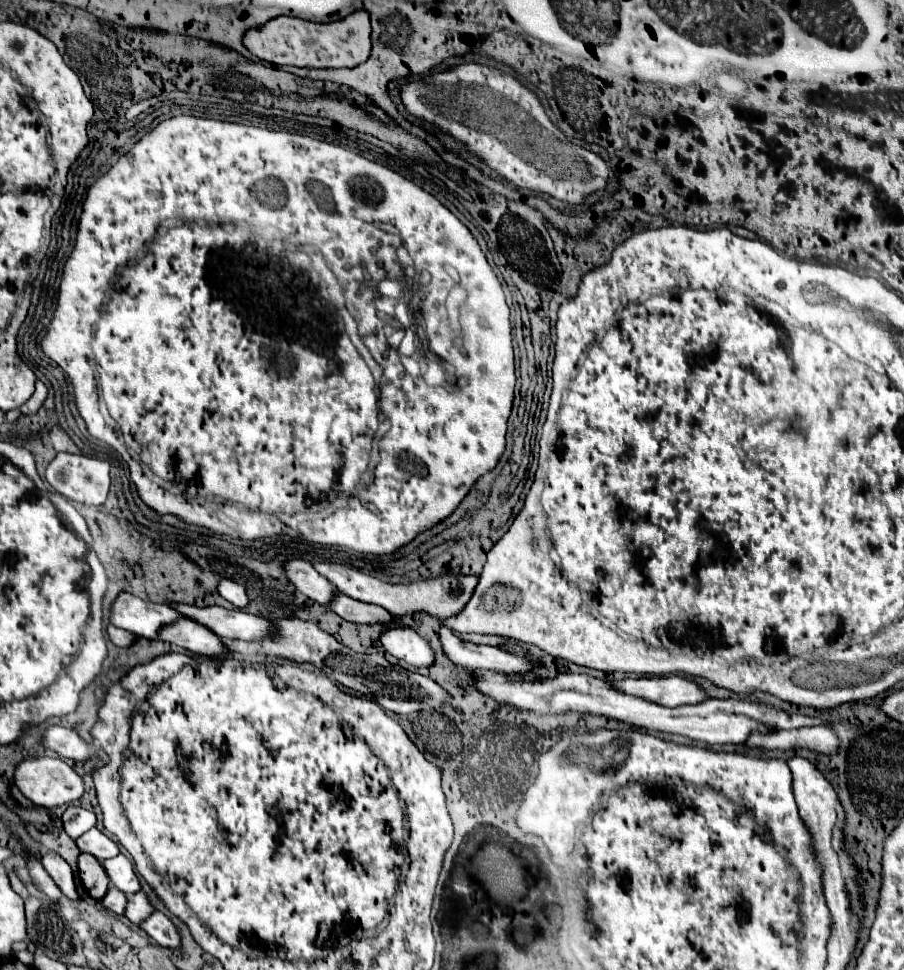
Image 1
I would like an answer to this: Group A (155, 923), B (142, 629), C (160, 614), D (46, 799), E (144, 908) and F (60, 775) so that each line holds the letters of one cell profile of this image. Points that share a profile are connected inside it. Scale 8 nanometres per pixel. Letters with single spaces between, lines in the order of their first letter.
A
B C
D F
E

